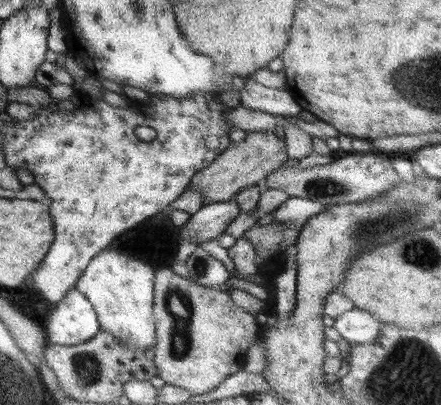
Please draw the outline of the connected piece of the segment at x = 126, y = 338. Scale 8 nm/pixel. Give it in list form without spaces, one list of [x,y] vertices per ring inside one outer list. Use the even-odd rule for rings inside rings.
[[[110,247],[92,257],[75,289],[81,292],[97,313],[101,329],[112,333],[128,350],[146,351],[156,345],[154,311],[154,271],[136,255],[126,255]]]

